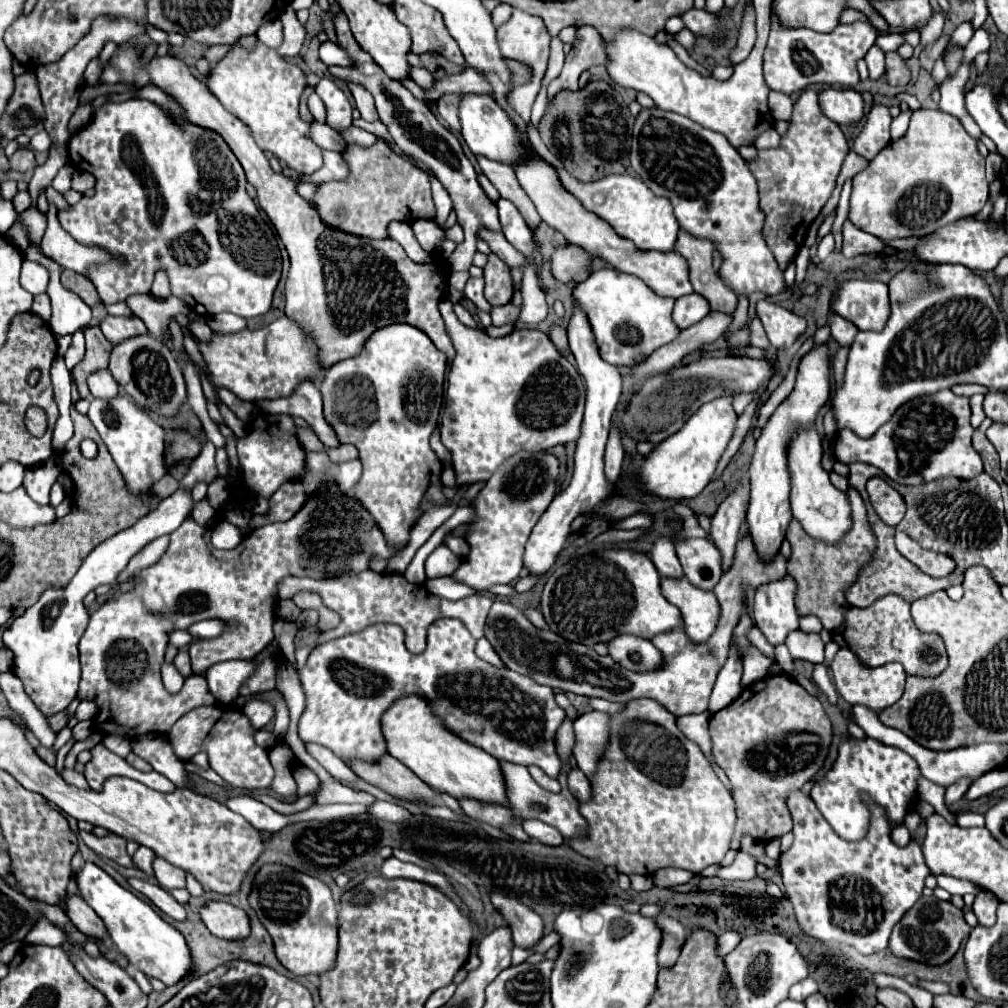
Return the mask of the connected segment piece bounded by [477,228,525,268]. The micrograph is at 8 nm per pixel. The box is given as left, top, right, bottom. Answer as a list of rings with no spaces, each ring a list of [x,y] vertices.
[[[479,228],[479,230],[477,230],[477,238],[481,238],[483,242],[487,242],[489,248],[491,248],[491,252],[497,254],[509,268],[515,268],[515,266],[525,268],[523,256],[519,256],[519,254],[511,248],[511,244],[505,240],[503,232],[495,232],[495,230],[489,230],[489,228]]]

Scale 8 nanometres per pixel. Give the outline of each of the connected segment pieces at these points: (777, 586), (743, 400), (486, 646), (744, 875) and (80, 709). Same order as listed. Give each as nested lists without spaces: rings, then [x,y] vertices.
[[[791,576],[763,584],[755,592],[753,620],[771,646],[785,644],[789,632],[799,628],[799,614],[795,612],[795,580]]]
[[[755,392],[743,393],[737,395],[733,401],[733,409],[737,414],[741,414],[743,410],[753,401]]]
[[[481,638],[481,640],[477,642],[477,646],[475,646],[475,652],[477,652],[477,656],[479,656],[479,658],[487,660],[489,664],[499,664],[499,666],[503,666],[503,662],[499,660],[499,656],[495,654],[495,650],[491,648],[491,644],[489,644],[485,638]]]
[[[739,852],[735,862],[731,866],[727,866],[727,868],[719,868],[715,876],[721,878],[721,880],[727,880],[727,882],[751,880],[751,878],[755,878],[755,866],[757,866],[757,860],[751,854]]]
[[[83,700],[83,702],[77,706],[75,718],[77,718],[77,720],[91,720],[95,714],[97,714],[97,706],[95,706],[95,702],[87,702],[87,700]]]

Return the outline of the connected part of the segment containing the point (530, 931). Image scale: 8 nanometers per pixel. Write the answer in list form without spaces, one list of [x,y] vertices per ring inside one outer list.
[[[491,892],[491,904],[495,906],[495,910],[501,912],[507,926],[511,928],[515,946],[529,948],[541,940],[543,922],[531,908],[527,908],[515,898],[509,898],[503,892]]]

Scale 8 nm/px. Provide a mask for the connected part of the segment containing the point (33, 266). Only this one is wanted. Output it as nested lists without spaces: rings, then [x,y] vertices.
[[[25,260],[21,268],[21,286],[35,296],[35,294],[43,294],[47,290],[47,284],[49,284],[49,272],[37,262]]]

